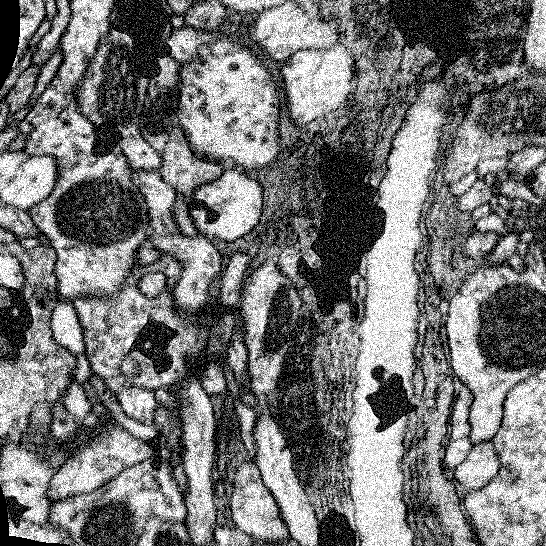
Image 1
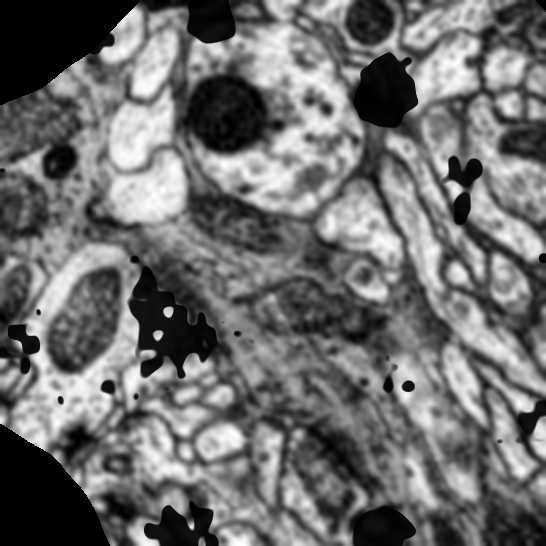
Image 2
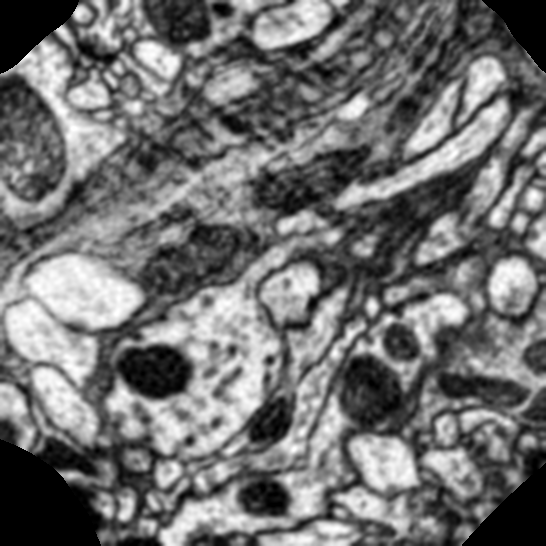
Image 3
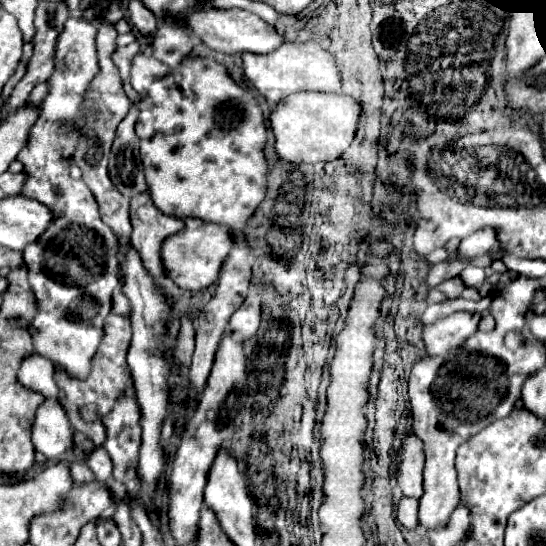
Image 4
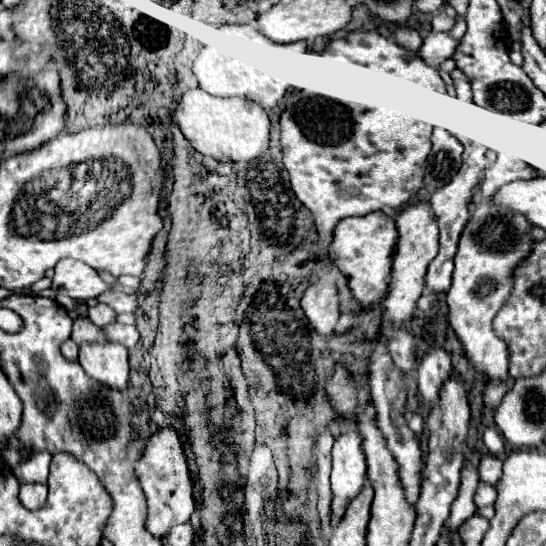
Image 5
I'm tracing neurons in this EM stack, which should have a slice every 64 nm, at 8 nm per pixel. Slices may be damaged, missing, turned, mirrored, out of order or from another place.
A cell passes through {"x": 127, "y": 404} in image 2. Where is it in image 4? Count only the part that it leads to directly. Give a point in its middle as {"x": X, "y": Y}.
{"x": 479, "y": 244}

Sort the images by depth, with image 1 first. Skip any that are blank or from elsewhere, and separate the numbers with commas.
1, 4, 3, 5, 2

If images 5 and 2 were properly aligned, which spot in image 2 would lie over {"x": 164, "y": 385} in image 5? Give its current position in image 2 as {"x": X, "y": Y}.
{"x": 278, "y": 412}

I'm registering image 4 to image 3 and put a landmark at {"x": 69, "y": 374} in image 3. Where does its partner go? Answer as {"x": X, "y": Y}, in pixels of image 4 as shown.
{"x": 262, "y": 59}

